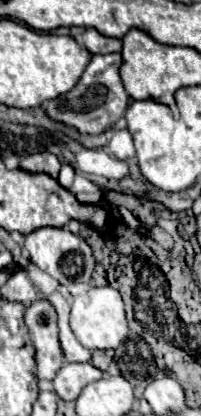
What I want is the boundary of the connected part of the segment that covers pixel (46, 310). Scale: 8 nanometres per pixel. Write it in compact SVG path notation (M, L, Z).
M46 299L32 301L30 305L26 305L24 323L28 325L28 333L32 333L32 343L36 349L36 377L54 379L56 371L62 367L64 361L58 343L56 309Z

